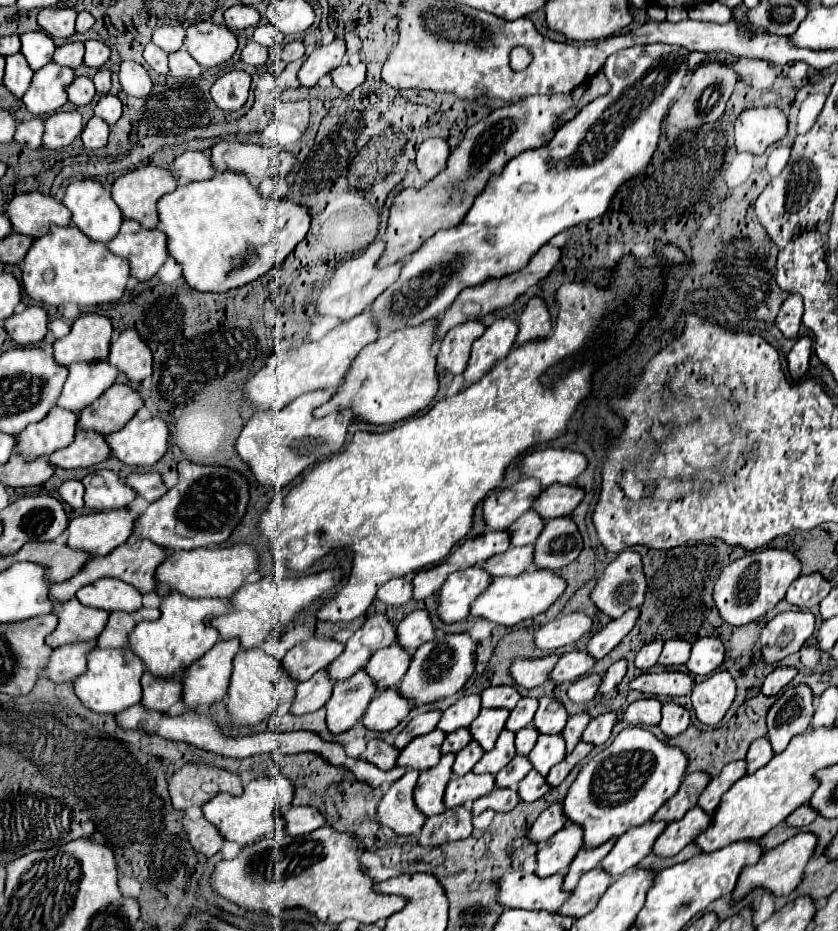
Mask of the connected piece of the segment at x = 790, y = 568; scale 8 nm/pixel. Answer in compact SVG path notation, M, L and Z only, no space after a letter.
M776 548L756 550L728 564L714 586L714 602L722 614L722 620L732 626L742 626L758 620L784 598L792 580L800 576L800 570L800 560L792 552Z

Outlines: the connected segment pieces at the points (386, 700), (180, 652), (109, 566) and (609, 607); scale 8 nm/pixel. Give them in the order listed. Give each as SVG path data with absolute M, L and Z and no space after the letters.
M386 688L374 694L362 722L370 730L388 732L396 728L412 710L412 700L400 694L398 688Z
M170 592L162 596L162 616L154 622L140 622L130 634L128 648L142 658L148 672L158 678L170 678L188 668L190 662L200 658L220 640L220 632L212 626L212 620L232 610L234 606L226 598L188 598L180 592Z
M132 534L122 546L118 546L116 550L112 550L108 556L94 556L86 568L76 574L74 578L60 582L60 584L52 584L50 594L54 594L54 598L58 598L58 602L68 602L70 598L74 598L76 590L80 590L82 586L86 586L88 582L96 582L98 578L104 576L112 576L112 578L122 578L124 582L130 582L132 586L136 586L142 594L146 592L156 592L158 590L158 580L156 580L156 568L168 558L168 550L164 546L158 546L146 538L140 538L138 534Z
M622 550L614 562L608 564L608 568L604 570L602 578L598 580L596 588L592 590L592 602L610 618L618 618L622 616L626 610L630 608L638 608L644 604L644 596L646 596L646 576L644 576L644 568L642 568L642 556L634 550Z

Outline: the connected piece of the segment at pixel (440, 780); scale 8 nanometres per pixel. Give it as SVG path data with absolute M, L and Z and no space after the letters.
M444 754L438 766L432 766L426 772L420 772L418 786L414 790L414 802L426 816L434 816L444 810L442 794L446 792L446 784L452 778L454 758L456 754Z

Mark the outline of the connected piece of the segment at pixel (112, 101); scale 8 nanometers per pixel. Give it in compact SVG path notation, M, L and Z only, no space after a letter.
M104 94L100 96L98 104L94 106L94 114L104 118L110 126L118 122L118 118L122 116L122 102L118 96L112 96L112 94Z

